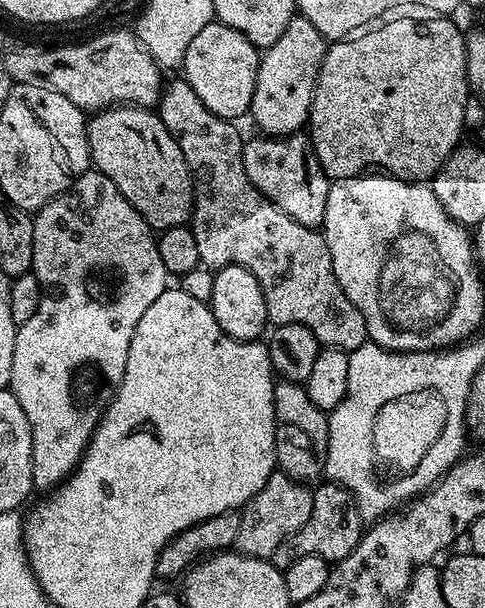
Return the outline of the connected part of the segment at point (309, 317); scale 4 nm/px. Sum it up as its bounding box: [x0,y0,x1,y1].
[158,80,369,352]

